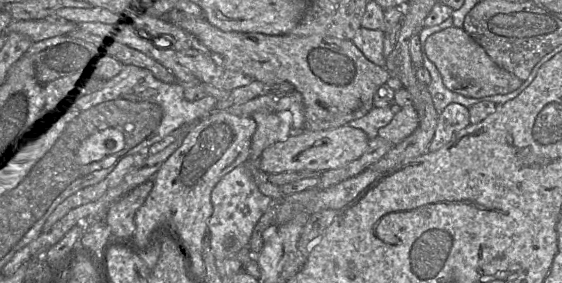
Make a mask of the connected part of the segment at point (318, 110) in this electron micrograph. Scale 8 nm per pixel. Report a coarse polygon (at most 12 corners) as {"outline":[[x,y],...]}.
{"outline":[[178,26],[228,70],[302,95],[303,130],[365,116],[391,77],[351,40]]}

